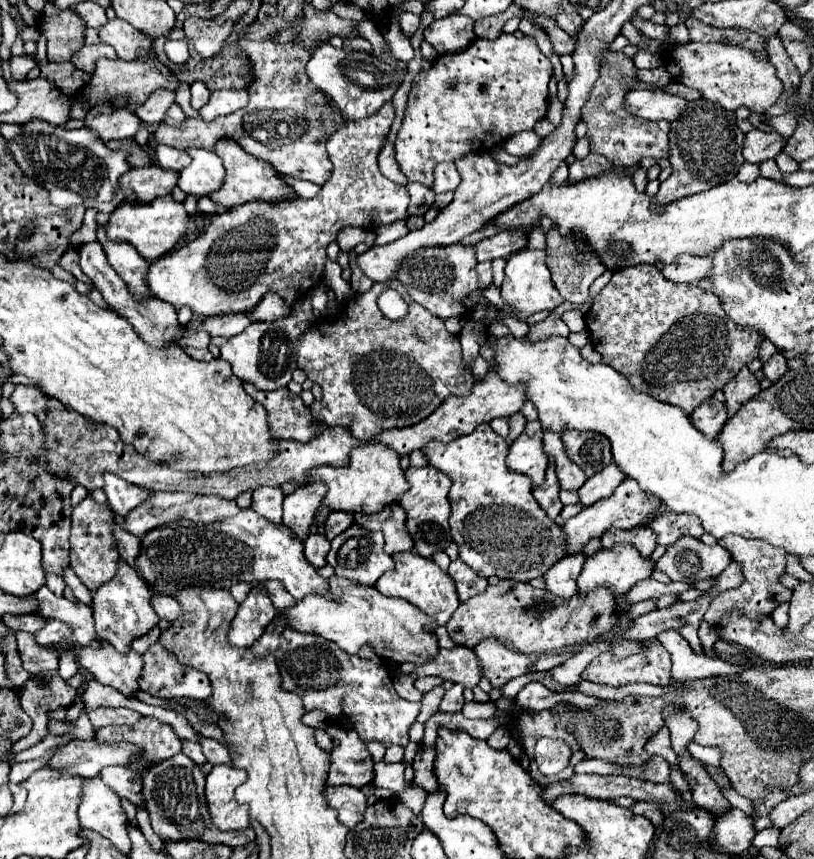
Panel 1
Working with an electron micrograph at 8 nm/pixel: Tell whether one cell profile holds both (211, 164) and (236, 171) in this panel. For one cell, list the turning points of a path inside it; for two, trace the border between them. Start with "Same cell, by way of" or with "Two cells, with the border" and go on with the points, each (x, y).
Two cells, with the border (210, 196), (216, 190), (222, 188), (224, 178), (226, 178), (226, 169), (224, 168), (222, 159), (214, 151)

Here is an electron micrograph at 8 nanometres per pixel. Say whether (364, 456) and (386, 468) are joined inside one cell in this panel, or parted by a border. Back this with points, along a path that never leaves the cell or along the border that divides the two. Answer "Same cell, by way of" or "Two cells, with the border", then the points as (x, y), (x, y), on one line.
Same cell, by way of (383, 472)

